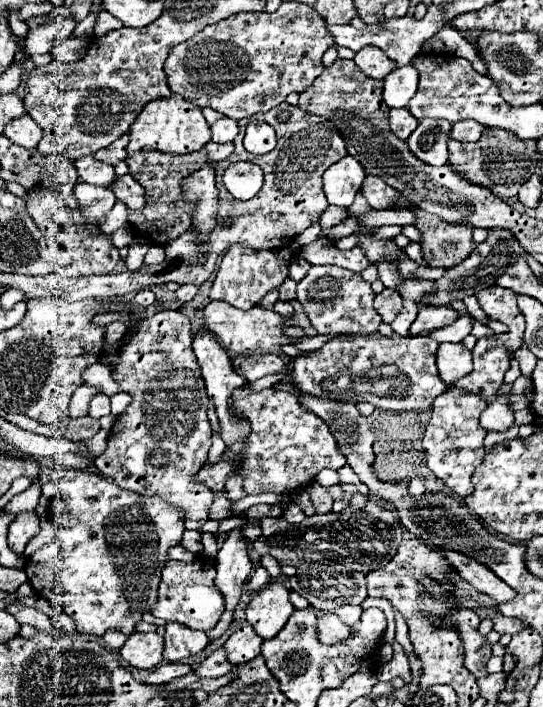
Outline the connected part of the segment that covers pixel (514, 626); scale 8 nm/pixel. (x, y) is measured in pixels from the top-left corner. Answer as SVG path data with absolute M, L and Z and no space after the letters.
M483 609L483 611L477 611L477 615L481 617L481 619L485 619L485 617L491 617L493 621L495 621L495 631L497 633L511 633L511 635L515 635L515 633L519 633L519 631L523 631L527 625L521 621L521 619L513 619L513 617L503 617L503 615L499 615L499 613L495 613L493 609Z

